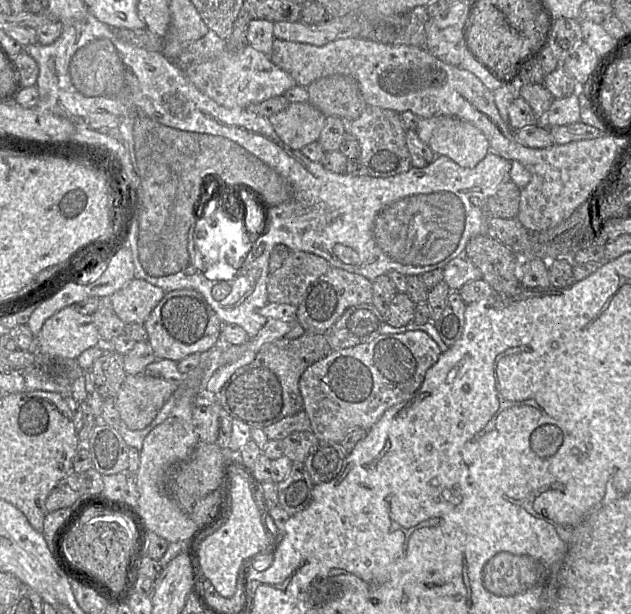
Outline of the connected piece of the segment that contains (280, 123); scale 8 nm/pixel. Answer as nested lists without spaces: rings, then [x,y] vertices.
[[[308,102],[289,103],[288,106],[277,114],[270,116],[276,134],[291,149],[300,150],[305,145],[319,139],[324,127],[326,116]]]

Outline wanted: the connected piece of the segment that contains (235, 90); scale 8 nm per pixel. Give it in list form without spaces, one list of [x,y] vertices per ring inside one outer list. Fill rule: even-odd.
[[[249,44],[240,51],[227,51],[226,48],[213,59],[191,63],[183,72],[198,90],[228,109],[245,109],[250,104],[283,96],[296,85],[287,72]]]

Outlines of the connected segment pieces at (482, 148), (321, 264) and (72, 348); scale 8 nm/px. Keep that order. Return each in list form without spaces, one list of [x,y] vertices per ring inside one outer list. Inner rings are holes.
[[[454,116],[437,117],[439,122],[428,142],[436,155],[447,156],[463,168],[473,168],[488,154],[489,142],[474,125]]]
[[[290,250],[281,267],[269,273],[268,302],[298,306],[308,288],[330,267],[327,260],[318,255]]]
[[[64,307],[48,318],[37,337],[34,351],[68,359],[77,359],[85,350],[100,344],[100,336],[92,315],[81,314],[74,307]]]

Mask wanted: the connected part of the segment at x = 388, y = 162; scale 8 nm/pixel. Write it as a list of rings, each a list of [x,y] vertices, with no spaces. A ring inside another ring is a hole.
[[[367,106],[361,115],[351,122],[350,131],[346,133],[354,135],[359,142],[359,160],[366,167],[368,175],[389,177],[404,173],[412,167],[406,145],[406,131],[400,113],[377,106]]]

